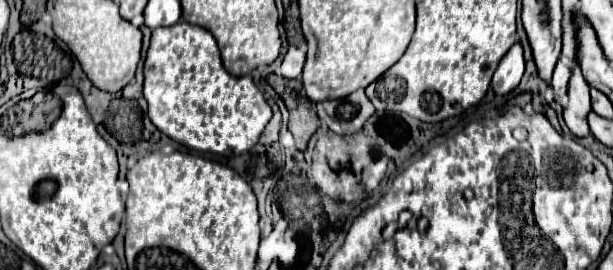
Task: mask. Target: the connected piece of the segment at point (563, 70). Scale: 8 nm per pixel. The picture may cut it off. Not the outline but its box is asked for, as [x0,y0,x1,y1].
[550,56,570,98]

